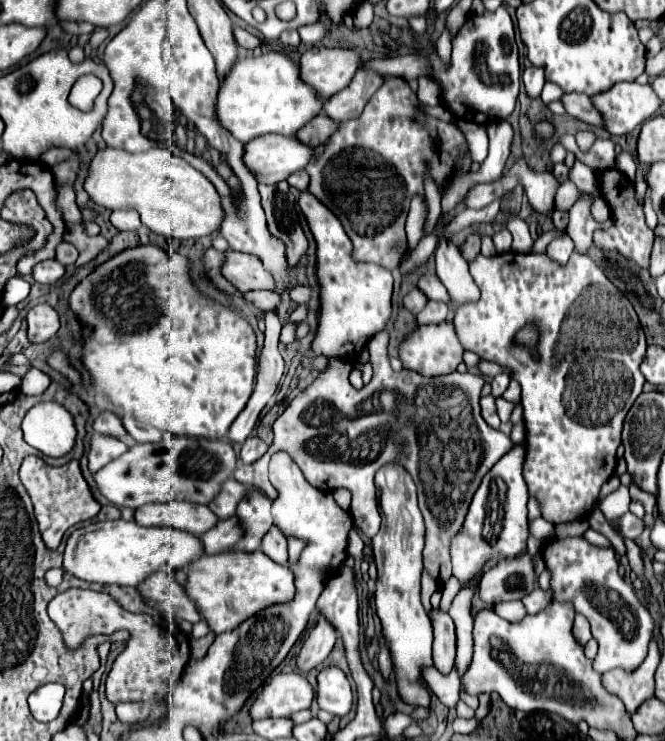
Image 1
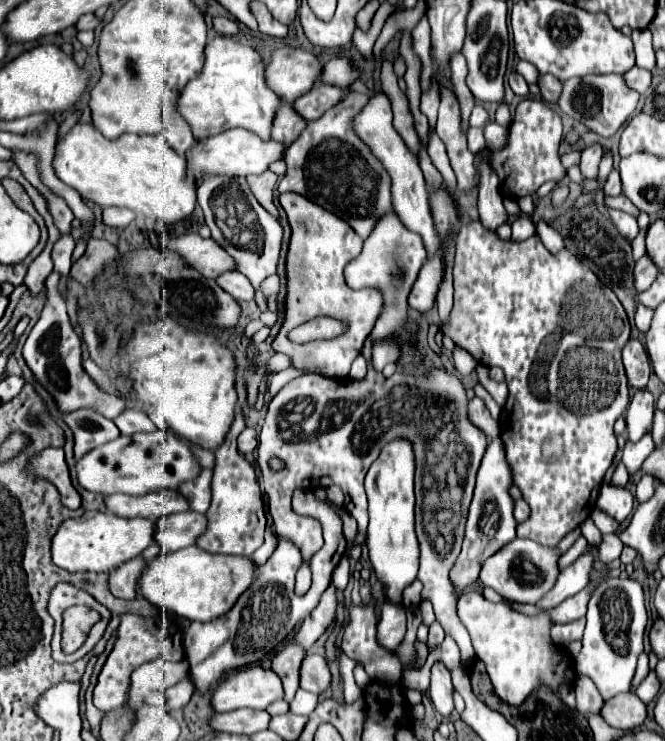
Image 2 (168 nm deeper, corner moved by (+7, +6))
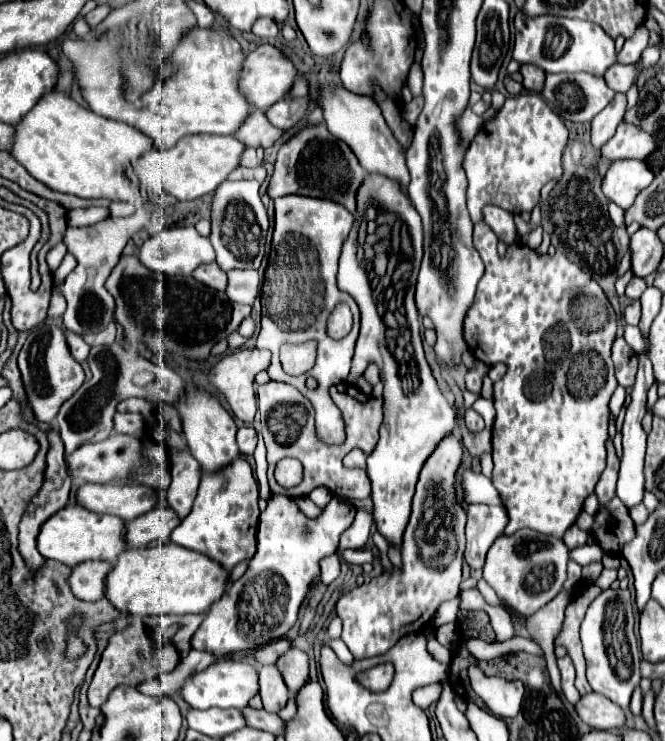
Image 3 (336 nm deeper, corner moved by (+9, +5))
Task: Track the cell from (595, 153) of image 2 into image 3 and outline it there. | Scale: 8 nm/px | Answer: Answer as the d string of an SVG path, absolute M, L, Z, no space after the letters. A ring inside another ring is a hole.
M617 94L617 100L613 100L613 104L609 104L609 108L601 110L593 118L593 122L591 122L591 144L595 150L599 150L609 140L609 136L615 134L615 128L623 120L625 104L627 104L625 94Z

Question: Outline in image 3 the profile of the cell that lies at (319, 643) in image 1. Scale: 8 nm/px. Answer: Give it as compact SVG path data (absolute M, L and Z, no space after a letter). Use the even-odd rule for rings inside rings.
M267 664L259 668L259 686L261 686L259 694L263 698L267 712L279 712L287 704L289 690L277 664Z

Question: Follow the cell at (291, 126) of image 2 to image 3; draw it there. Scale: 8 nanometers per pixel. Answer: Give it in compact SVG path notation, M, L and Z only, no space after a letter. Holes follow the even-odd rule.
M255 110L253 116L249 116L249 120L237 130L237 140L241 140L247 146L263 146L269 148L273 146L281 136L285 134L285 130L281 132L281 128L273 126L265 114L265 110Z

